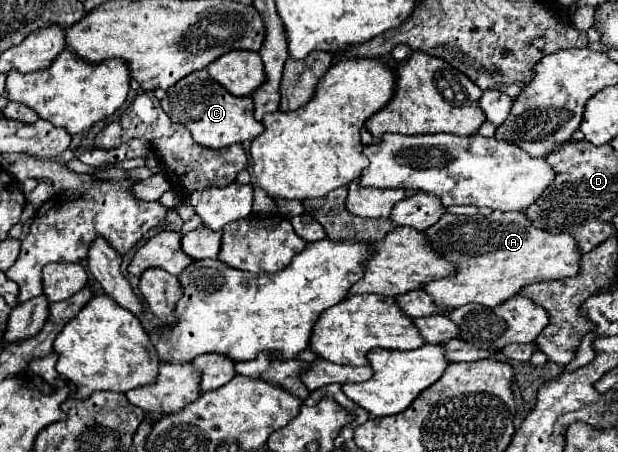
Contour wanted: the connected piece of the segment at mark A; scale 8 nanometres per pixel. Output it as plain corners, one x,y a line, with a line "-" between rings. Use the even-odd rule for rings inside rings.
496,210
490,216
482,216
482,214
474,214
474,216
442,214
442,218
434,226
426,228
424,234
426,234
428,242
432,244
432,248
456,266
454,274
440,278
440,280
434,280
434,282
430,282
422,288
422,290
426,290
428,296
434,298
434,304
438,308
446,308
446,310
448,308
454,310
454,308
464,306
468,302
478,302
482,306
498,306
498,304
502,304
502,300
508,300
510,296
518,294
518,290
524,288
526,284
574,276
574,274
578,274
578,268
580,268
580,254
576,250
572,236
542,232
542,230
534,228
522,212
500,212
500,210

